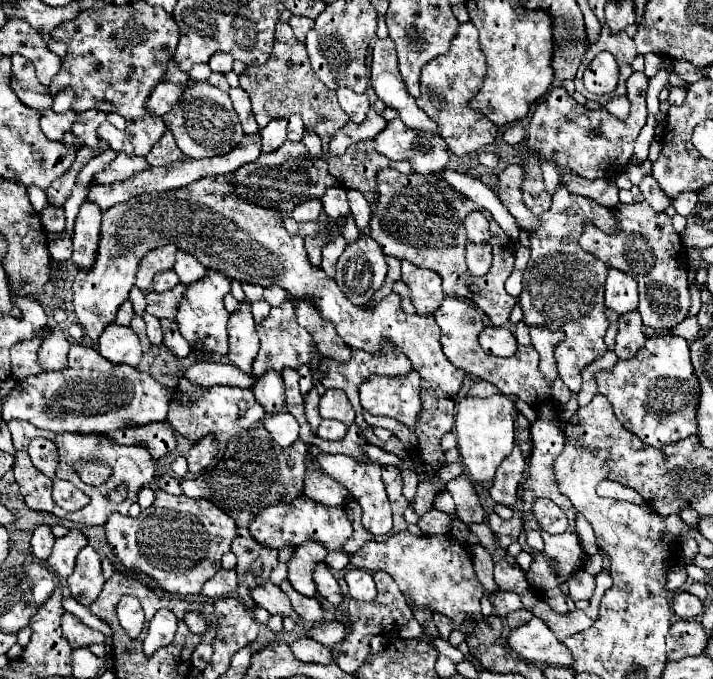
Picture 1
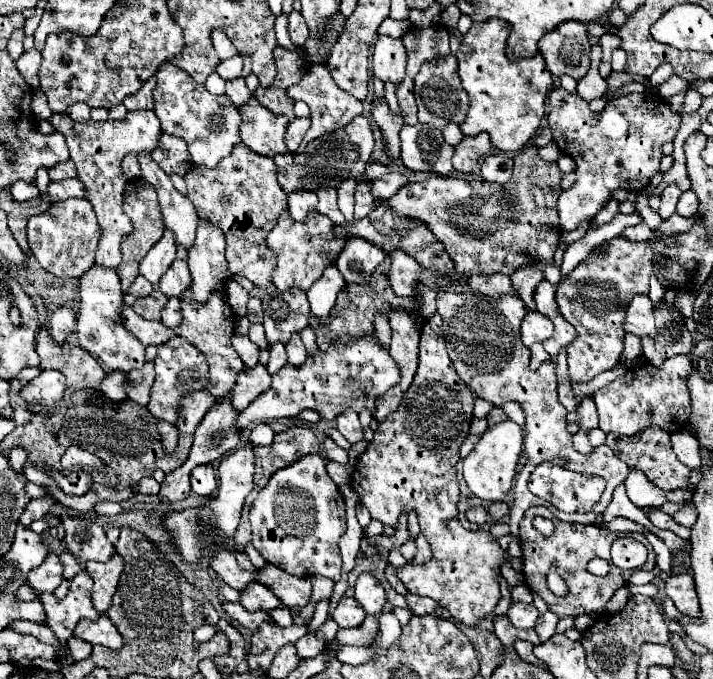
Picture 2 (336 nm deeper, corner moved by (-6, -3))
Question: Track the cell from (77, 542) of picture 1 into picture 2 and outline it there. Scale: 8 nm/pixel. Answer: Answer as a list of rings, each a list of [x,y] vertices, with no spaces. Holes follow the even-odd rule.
[[[63,517],[63,527],[67,551],[73,553],[81,565],[87,561],[107,561],[115,553],[115,547],[97,523],[79,517]]]

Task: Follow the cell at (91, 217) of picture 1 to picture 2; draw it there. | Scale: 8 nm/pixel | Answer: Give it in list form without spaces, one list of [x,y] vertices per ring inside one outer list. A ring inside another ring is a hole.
[[[93,265],[79,279],[79,295],[81,295],[81,305],[79,305],[79,319],[77,319],[77,335],[79,335],[81,347],[93,357],[97,357],[101,363],[105,363],[105,367],[111,371],[129,373],[133,369],[139,369],[145,363],[145,347],[135,335],[127,333],[121,327],[120,312],[124,305],[123,291],[121,291],[115,269]],[[91,299],[101,299],[101,301],[91,303]]]

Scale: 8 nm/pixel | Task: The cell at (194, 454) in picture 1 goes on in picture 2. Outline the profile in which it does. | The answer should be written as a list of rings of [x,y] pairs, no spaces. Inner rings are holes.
[[[209,463],[209,465],[197,465],[193,471],[191,471],[191,489],[197,493],[197,495],[211,495],[217,487],[217,481],[215,481],[215,467]]]

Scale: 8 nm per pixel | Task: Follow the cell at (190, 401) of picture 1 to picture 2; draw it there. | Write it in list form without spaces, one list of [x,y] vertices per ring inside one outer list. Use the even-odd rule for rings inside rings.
[[[377,337],[361,339],[341,339],[335,341],[327,353],[315,351],[309,355],[301,367],[285,365],[279,373],[273,375],[273,385],[269,391],[261,393],[245,411],[237,415],[237,429],[243,431],[253,423],[265,423],[267,419],[295,417],[303,409],[315,409],[327,421],[335,419],[345,407],[355,409],[357,413],[367,407],[375,409],[375,397],[383,395],[389,387],[399,383],[399,369],[393,363],[387,349],[377,343]]]

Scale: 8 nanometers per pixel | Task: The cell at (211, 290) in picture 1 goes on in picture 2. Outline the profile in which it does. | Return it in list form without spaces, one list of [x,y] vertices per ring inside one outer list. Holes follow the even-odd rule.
[[[199,221],[197,227],[197,237],[195,237],[195,245],[189,249],[189,269],[191,269],[191,287],[189,293],[197,303],[205,303],[219,287],[219,291],[225,289],[227,285],[227,259],[225,259],[225,237],[223,231],[209,225],[207,221]]]

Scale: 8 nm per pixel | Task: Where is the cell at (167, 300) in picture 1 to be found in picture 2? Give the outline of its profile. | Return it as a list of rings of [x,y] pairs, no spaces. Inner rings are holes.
[[[153,291],[151,295],[137,299],[135,305],[133,305],[133,311],[137,311],[143,319],[159,321],[165,303],[167,303],[167,297],[165,297],[161,291]]]

